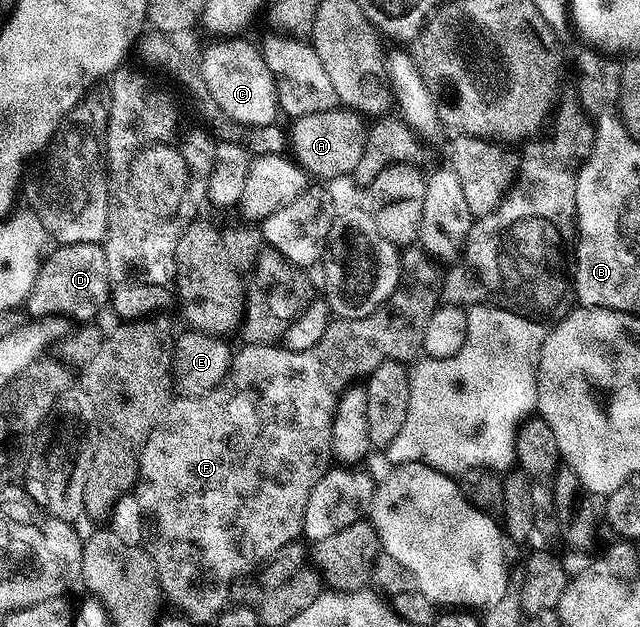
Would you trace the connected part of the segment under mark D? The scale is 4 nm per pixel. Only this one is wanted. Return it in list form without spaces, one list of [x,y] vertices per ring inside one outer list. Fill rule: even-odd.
[[[80,243],[54,246],[46,254],[39,269],[39,277],[35,277],[35,285],[31,289],[24,310],[30,311],[37,321],[50,317],[64,317],[66,320],[93,321],[97,318],[97,310],[106,306],[111,294],[111,272],[105,260],[104,246],[96,243]]]

